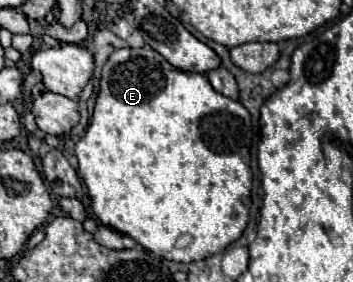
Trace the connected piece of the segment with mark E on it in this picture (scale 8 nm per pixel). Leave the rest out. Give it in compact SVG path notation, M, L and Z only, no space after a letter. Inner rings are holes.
M143 46L119 48L109 56L93 120L85 138L75 144L75 156L91 196L91 210L103 226L131 236L161 258L193 262L223 252L249 222L253 182L249 144L251 114L241 102L215 92L205 74L177 70L151 46Z

